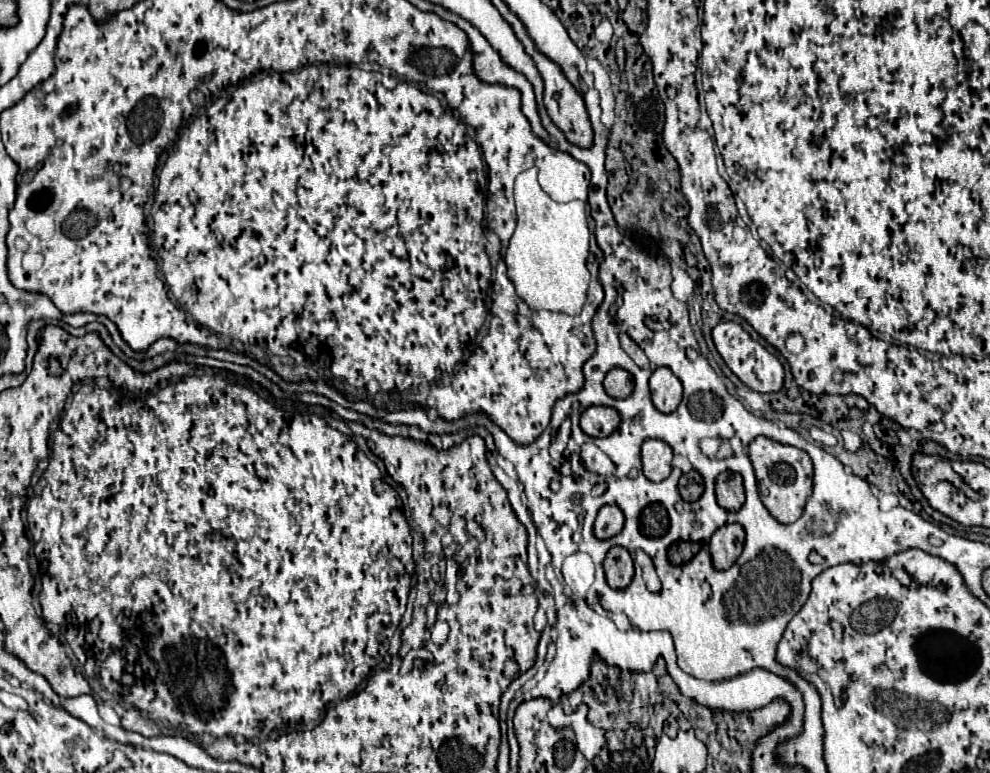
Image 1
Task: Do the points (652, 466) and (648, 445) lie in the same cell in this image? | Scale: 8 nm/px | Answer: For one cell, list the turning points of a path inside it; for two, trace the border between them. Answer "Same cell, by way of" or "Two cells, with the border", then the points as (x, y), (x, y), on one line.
Same cell, by way of (648, 456)

